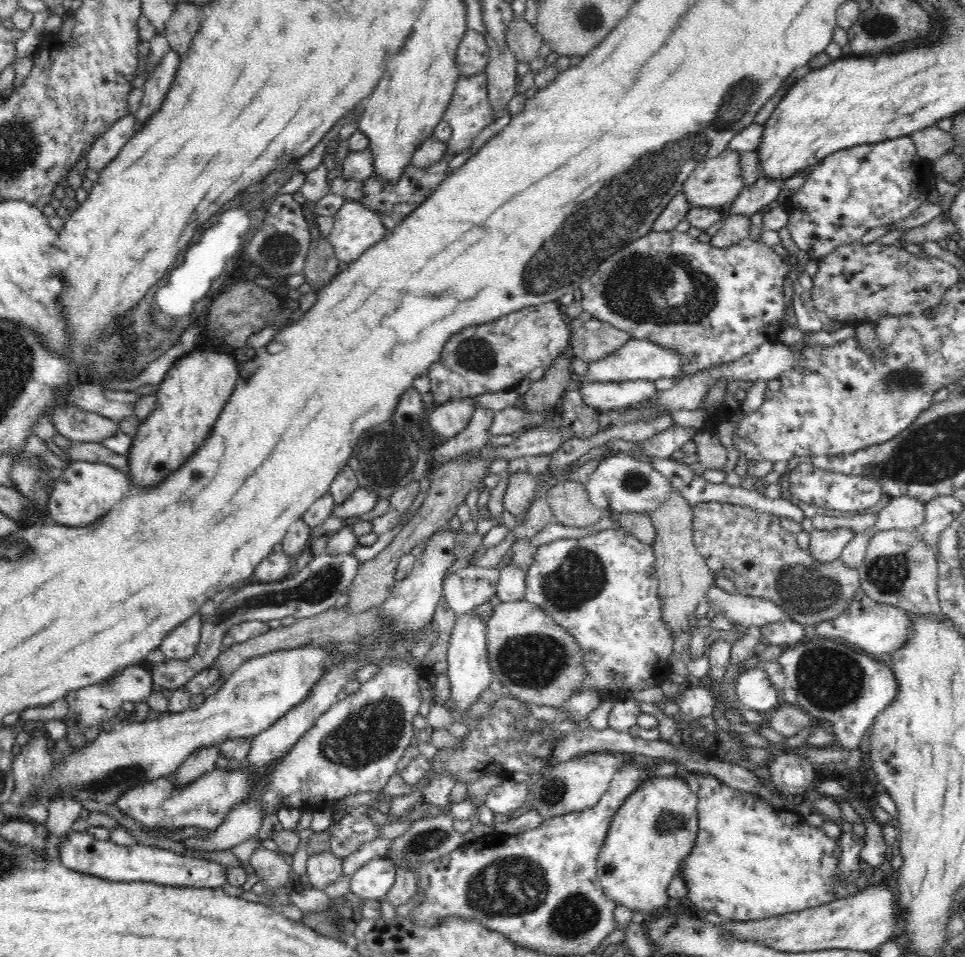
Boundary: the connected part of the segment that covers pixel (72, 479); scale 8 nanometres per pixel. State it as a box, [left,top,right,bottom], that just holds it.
[48,461,132,527]

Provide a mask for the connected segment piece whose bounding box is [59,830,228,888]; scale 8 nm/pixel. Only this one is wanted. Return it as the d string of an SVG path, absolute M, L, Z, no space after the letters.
M85 830L67 834L59 846L59 859L70 870L108 879L117 883L144 881L173 887L222 888L227 882L228 867L205 859L187 857L170 850L145 845L116 845L111 840L98 840Z

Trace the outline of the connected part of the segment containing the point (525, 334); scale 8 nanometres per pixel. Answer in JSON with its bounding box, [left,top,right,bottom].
[428,300,570,406]

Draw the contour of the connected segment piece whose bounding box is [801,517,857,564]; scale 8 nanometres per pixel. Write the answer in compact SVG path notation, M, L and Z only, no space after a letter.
M804 517L801 522L804 531L809 533L809 550L812 557L821 564L830 564L841 557L842 549L856 536L856 532L838 527L832 530L818 530L812 525L811 518Z

